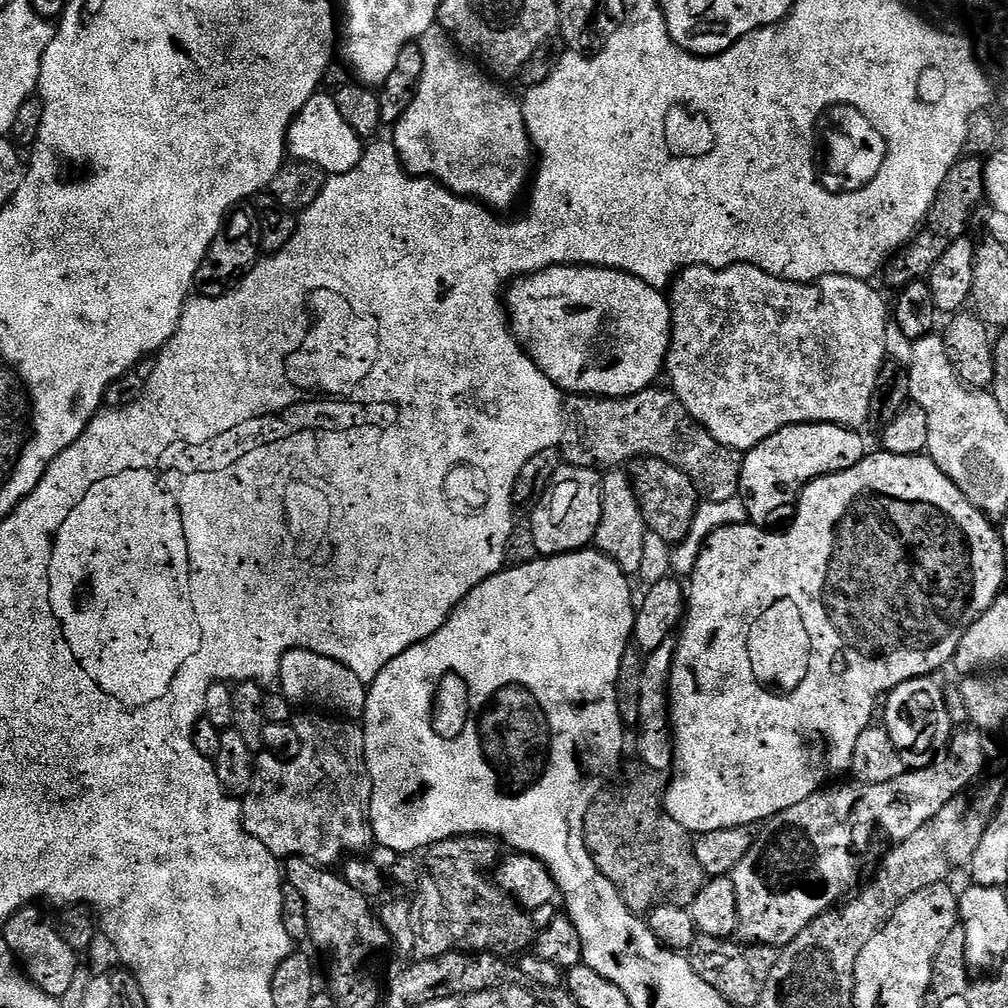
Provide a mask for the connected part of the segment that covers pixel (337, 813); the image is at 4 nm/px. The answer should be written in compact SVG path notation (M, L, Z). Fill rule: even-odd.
M316 710L305 712L308 712L305 716L297 715L294 720L294 727L300 739L300 752L298 755L285 760L271 754L260 754L255 757L256 773L254 774L254 782L250 786L250 790L242 798L244 828L250 835L256 836L258 842L262 842L262 846L266 846L266 850L273 852L277 858L297 856L303 860L309 860L311 864L317 866L336 866L349 854L364 854L366 853L364 851L370 846L373 847L374 844L372 826L368 823L370 781L368 778L368 767L364 765L364 730L359 723L353 722L348 718L337 718L332 714L321 714Z

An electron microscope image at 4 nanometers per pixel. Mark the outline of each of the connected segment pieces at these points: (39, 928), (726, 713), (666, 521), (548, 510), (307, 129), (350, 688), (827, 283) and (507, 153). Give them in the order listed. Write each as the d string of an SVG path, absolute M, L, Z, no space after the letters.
M29 906L15 912L2 928L2 939L8 943L12 955L22 965L32 983L37 984L46 995L57 998L66 994L66 989L74 979L78 967L78 954L58 934L55 923L51 919L40 917L39 907Z
M877 450L873 456L872 453L865 455L864 460L858 462L858 466L854 466L850 470L842 470L834 473L833 476L823 476L817 480L811 480L805 486L804 491L800 493L795 508L796 517L793 518L788 532L763 532L765 530L763 527L751 522L726 526L722 530L714 530L714 534L710 534L710 538L705 542L702 554L694 566L690 577L692 585L688 584L686 588L686 615L683 617L683 627L678 632L680 640L675 641L676 653L672 659L672 673L668 679L670 732L674 737L674 767L670 772L672 785L670 783L667 785L663 797L664 809L668 811L670 818L674 818L674 822L678 822L690 834L756 826L759 820L767 822L774 816L788 814L791 808L797 807L799 809L806 802L806 798L810 798L816 792L821 791L829 783L827 780L831 776L836 776L839 772L844 771L847 773L852 767L852 755L854 754L854 745L858 743L858 734L862 734L862 730L866 730L873 723L872 711L876 708L876 699L879 696L880 699L887 697L888 693L893 692L902 682L931 677L936 674L932 672L938 671L943 664L945 666L951 665L952 655L958 650L958 642L962 642L966 630L974 620L977 620L996 601L996 597L1001 595L1003 589L1000 587L1004 584L1004 548L1006 548L1006 544L1005 541L1000 539L997 525L988 517L982 515L972 505L970 498L966 498L966 494L962 494L962 490L958 490L958 486L954 486L954 482L950 482L950 478L946 478L946 474L942 474L942 470L938 470L936 463L927 455L895 456L889 452Z
M651 458L631 465L632 489L638 498L638 506L644 515L644 525L649 533L667 546L681 544L694 526L694 514L700 508L702 497L694 482L678 466Z
M562 466L554 474L547 490L540 495L540 501L531 509L532 521L530 527L534 534L534 546L538 546L541 557L564 556L568 552L579 552L587 549L596 539L598 522L602 518L602 490L600 482L601 473L595 467L581 468L579 470L571 466Z
M317 94L302 106L302 110L296 113L292 125L288 128L287 151L292 160L310 162L318 166L323 172L333 176L341 176L354 166L358 166L362 151L362 138L350 130L350 126L342 118L338 106L334 106L334 98L331 94Z
M291 648L284 655L278 677L278 688L293 705L308 704L304 706L331 710L348 718L363 717L364 703L368 697L366 685L358 678L354 678L354 674L350 674L345 664L339 664L334 662L334 658L314 654L305 648Z
M735 264L725 268L707 268L694 266L685 268L670 285L667 293L672 309L672 337L668 343L668 358L666 361L666 376L672 379L671 391L686 406L686 410L705 428L722 446L731 448L737 454L750 451L758 446L770 434L778 434L791 424L843 424L845 426L860 426L872 414L872 398L876 395L876 383L880 370L886 363L884 355L890 352L886 342L886 328L890 323L890 304L883 300L868 280L858 280L854 276L827 276L814 280L811 284L799 284L784 280L774 274L766 274L753 264Z
M433 26L430 30L426 30L426 34L420 36L418 43L422 50L422 62L424 63L422 66L422 78L418 82L418 90L414 94L414 102L410 102L410 110L406 110L406 114L402 114L402 118L396 121L394 125L394 131L396 131L396 133L391 133L390 136L392 143L396 146L396 154L400 158L400 163L404 165L404 171L414 176L423 176L427 179L435 180L436 183L441 184L444 188L450 189L455 196L471 198L493 210L510 207L511 204L519 198L520 191L522 191L523 188L525 191L526 185L529 183L530 164L528 168L528 159L531 161L534 156L532 140L529 138L528 131L526 130L524 110L521 101L519 99L515 100L510 93L503 92L503 90L496 85L499 83L497 83L495 79L485 75L471 59L465 58L445 28Z

